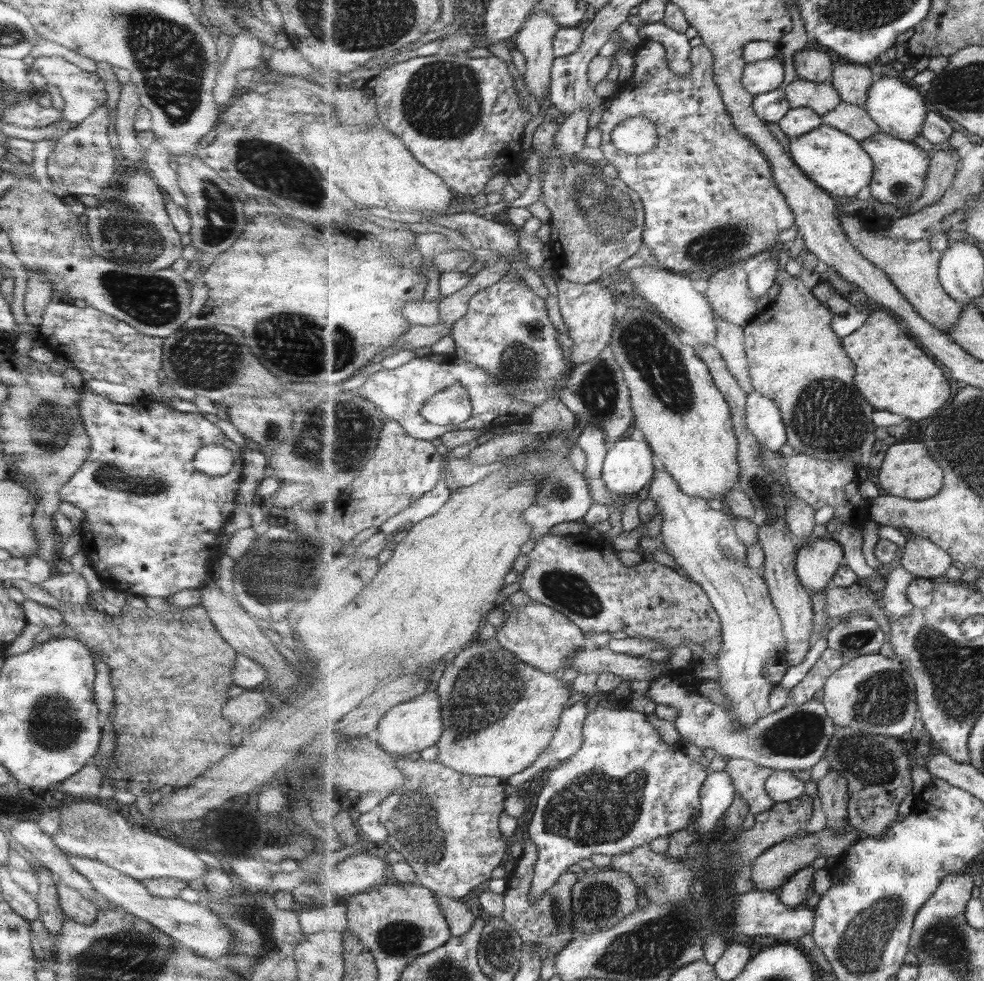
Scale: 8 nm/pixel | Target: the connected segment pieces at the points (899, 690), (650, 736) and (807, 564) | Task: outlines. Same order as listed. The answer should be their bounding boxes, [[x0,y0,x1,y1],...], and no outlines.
[[823,654,919,739],[528,700,711,901],[796,538,844,593]]

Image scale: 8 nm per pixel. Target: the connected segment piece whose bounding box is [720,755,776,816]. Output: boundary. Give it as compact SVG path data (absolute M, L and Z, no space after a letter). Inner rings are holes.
M720 756L726 762L724 768L730 774L735 785L735 794L749 803L749 813L754 816L769 810L776 802L767 792L766 782L772 770L763 771L752 760Z

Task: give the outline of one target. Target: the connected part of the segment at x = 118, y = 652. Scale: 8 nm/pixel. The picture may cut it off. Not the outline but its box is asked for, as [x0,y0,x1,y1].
[57,602,237,797]

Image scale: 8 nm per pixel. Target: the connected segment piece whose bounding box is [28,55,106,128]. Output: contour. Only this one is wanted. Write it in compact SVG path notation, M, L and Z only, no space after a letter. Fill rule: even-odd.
M54 55L49 56L49 58L39 56L35 60L29 60L28 65L31 71L35 71L43 77L46 84L57 88L57 92L63 100L63 108L60 110L62 119L68 122L72 128L105 102L106 95L103 89L103 81L95 73L84 72L77 66L73 66L73 64L69 64L69 62Z

